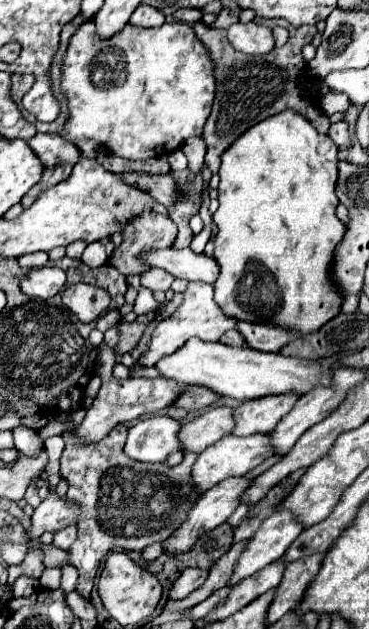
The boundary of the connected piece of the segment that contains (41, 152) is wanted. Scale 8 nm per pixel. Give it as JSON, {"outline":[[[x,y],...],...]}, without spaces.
{"outline":[[[36,134],[28,144],[36,156],[40,156],[46,168],[56,168],[58,164],[76,164],[82,158],[76,144],[60,140],[56,134]]]}

